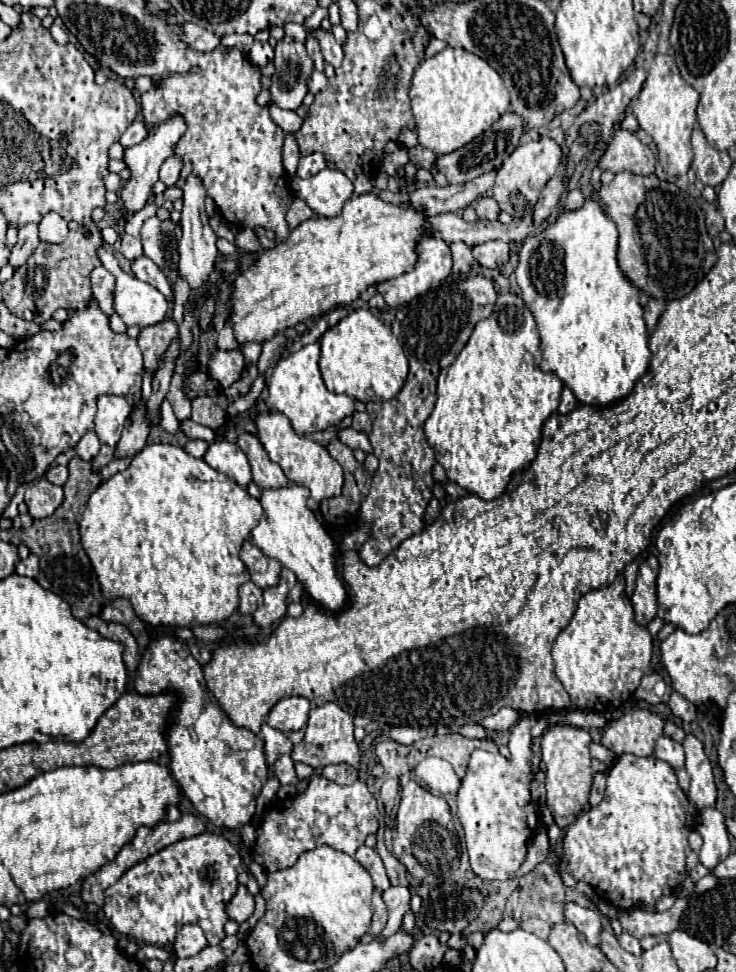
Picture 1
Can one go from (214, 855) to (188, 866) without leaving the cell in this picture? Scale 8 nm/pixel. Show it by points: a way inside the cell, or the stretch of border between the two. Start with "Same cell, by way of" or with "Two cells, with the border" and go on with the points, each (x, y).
Same cell, by way of (200, 857)

